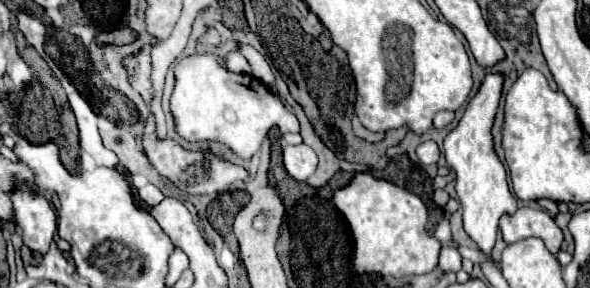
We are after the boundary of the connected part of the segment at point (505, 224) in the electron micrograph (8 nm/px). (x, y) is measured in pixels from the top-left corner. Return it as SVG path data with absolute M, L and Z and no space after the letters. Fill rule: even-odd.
M521 207L521 209L517 209L515 215L501 217L499 229L501 229L507 245L527 239L527 237L539 237L547 245L547 249L555 255L563 243L563 233L555 225L553 217L549 217L545 211L533 209L533 207Z

